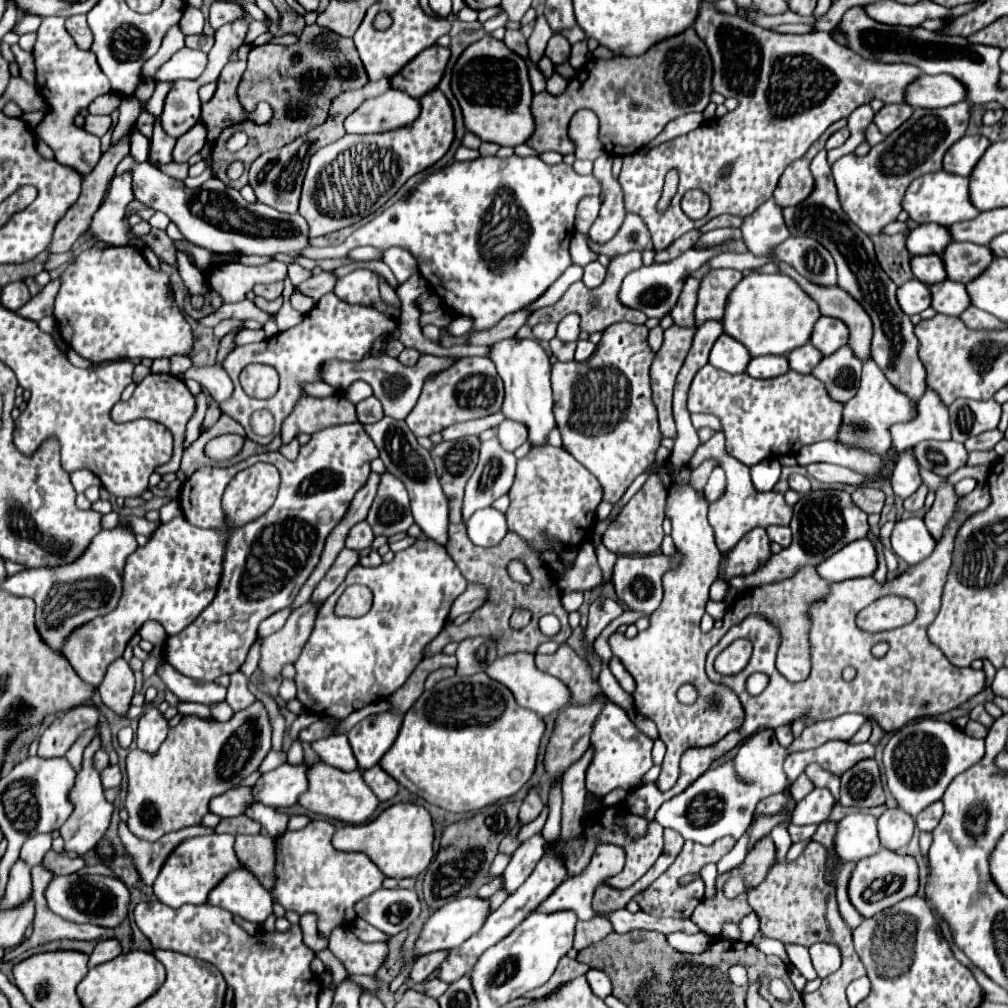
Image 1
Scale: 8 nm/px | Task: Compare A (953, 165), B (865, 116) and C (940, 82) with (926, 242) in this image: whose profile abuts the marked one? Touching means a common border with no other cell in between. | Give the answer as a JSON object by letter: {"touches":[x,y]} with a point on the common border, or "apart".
{"A":"apart","B":"apart","C":"apart"}

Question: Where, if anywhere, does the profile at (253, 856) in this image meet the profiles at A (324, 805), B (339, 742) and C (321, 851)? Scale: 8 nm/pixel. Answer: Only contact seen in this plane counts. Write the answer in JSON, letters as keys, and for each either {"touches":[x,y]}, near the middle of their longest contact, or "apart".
{"A":"apart","B":"apart","C":{"touches":[274,865]}}

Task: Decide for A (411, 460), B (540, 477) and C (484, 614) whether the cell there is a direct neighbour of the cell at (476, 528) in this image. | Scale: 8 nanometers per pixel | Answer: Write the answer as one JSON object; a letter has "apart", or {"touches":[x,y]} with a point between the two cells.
{"A":"apart","B":{"touches":[506,521]},"C":{"touches":[481,545]}}

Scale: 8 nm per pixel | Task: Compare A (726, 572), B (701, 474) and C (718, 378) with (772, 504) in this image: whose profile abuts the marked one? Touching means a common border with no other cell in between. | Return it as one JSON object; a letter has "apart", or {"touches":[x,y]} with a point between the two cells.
{"A":{"touches":[742,536]},"B":{"touches":[712,459]},"C":{"touches":[730,453]}}

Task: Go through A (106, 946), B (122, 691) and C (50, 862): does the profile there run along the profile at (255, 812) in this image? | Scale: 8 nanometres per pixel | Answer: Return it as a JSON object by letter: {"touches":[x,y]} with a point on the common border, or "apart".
{"A":"apart","B":"apart","C":"apart"}

